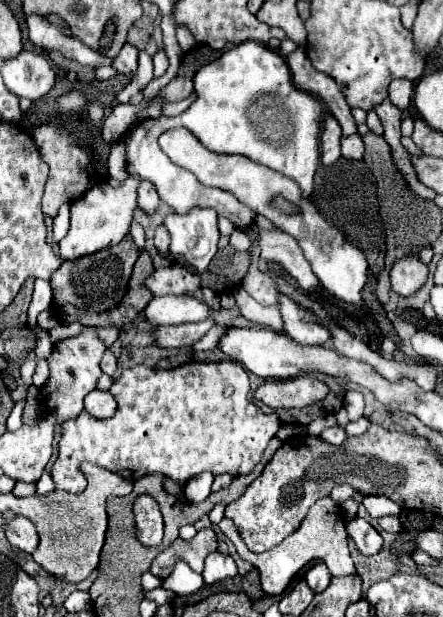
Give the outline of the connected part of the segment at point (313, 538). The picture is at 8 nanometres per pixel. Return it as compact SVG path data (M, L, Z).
M324 497L320 499L306 515L306 521L302 523L302 527L298 531L294 531L292 535L288 535L288 539L282 541L282 545L276 545L272 551L264 551L264 553L254 553L250 551L236 525L230 521L230 519L222 519L218 523L220 531L236 545L236 551L238 555L244 559L244 561L250 561L258 571L260 571L260 581L262 581L262 589L270 595L280 595L288 585L290 581L298 575L298 571L308 565L310 561L324 561L326 567L330 569L330 573L334 577L348 577L348 575L356 575L356 567L352 563L352 557L350 557L350 551L348 551L348 535L346 535L346 525L344 525L344 517L340 513L340 507L330 499L330 497Z

